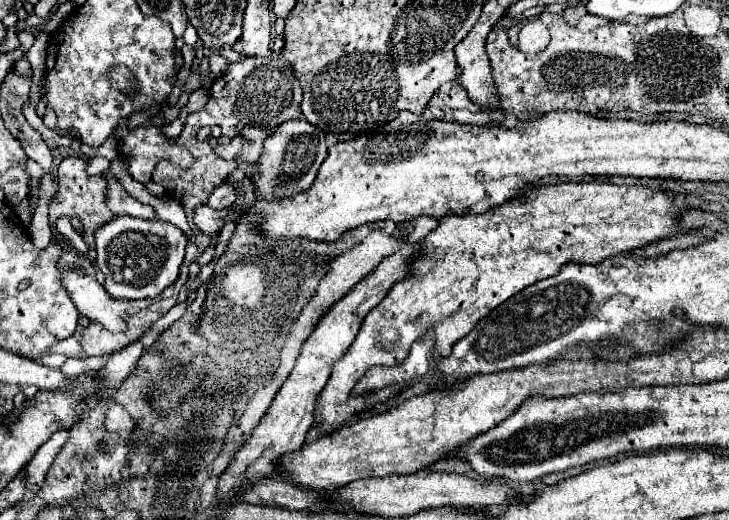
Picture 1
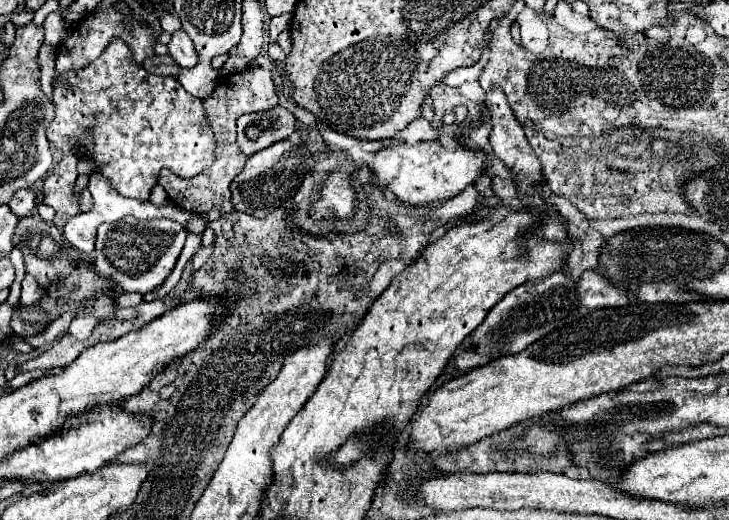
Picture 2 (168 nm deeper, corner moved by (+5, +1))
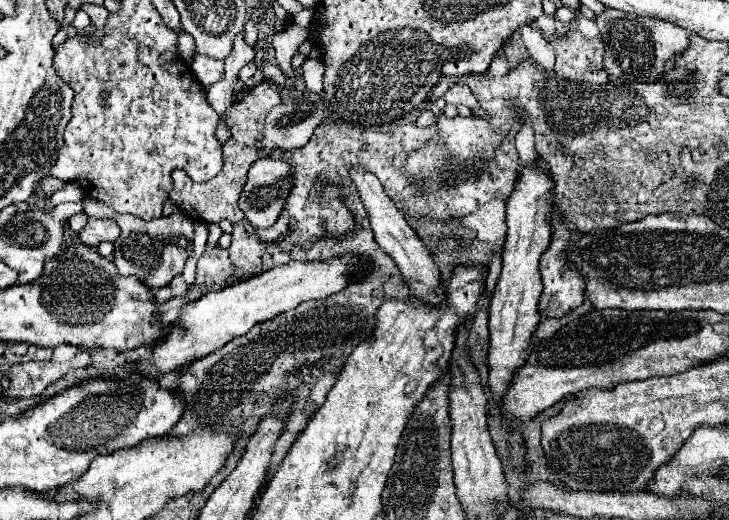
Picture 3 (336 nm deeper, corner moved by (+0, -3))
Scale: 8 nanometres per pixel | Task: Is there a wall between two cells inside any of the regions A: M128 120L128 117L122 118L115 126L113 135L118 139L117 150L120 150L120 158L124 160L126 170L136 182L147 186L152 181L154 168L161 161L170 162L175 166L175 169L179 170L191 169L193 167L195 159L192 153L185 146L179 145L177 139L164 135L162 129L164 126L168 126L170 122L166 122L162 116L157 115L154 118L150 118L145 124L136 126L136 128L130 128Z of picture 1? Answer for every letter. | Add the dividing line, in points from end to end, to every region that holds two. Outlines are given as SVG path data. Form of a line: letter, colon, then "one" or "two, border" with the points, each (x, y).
A: one

